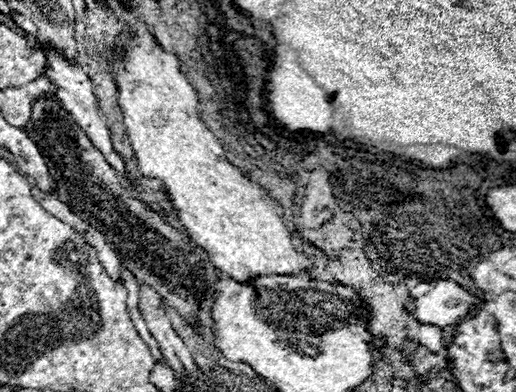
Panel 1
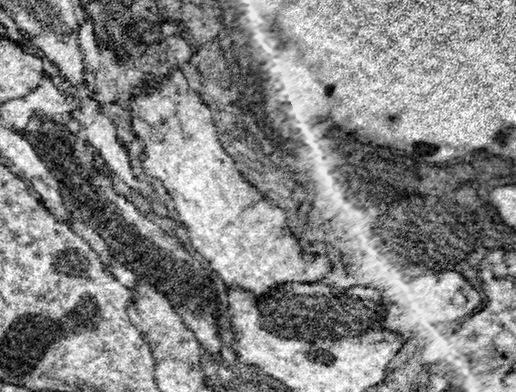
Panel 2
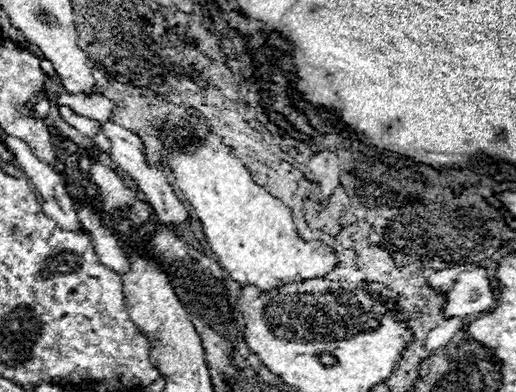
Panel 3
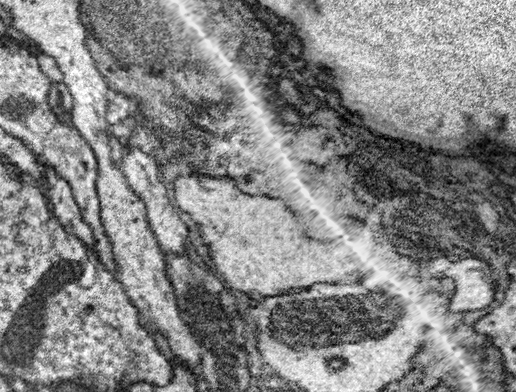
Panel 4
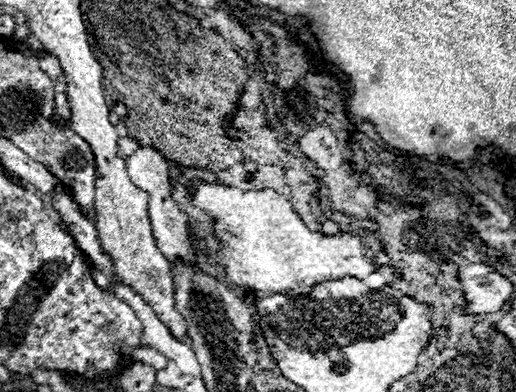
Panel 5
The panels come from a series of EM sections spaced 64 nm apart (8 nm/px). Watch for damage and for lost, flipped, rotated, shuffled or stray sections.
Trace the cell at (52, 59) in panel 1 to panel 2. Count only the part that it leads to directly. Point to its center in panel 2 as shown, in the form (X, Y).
(99, 131)

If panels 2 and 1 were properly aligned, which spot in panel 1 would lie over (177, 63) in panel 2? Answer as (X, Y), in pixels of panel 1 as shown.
(168, 59)

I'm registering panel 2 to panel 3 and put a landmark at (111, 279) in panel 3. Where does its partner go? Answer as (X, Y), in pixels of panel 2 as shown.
(112, 282)

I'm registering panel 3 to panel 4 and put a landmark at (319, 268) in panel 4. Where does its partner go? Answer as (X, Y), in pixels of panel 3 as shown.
(314, 260)

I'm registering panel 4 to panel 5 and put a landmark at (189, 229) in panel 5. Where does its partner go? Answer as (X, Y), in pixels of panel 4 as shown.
(192, 234)

